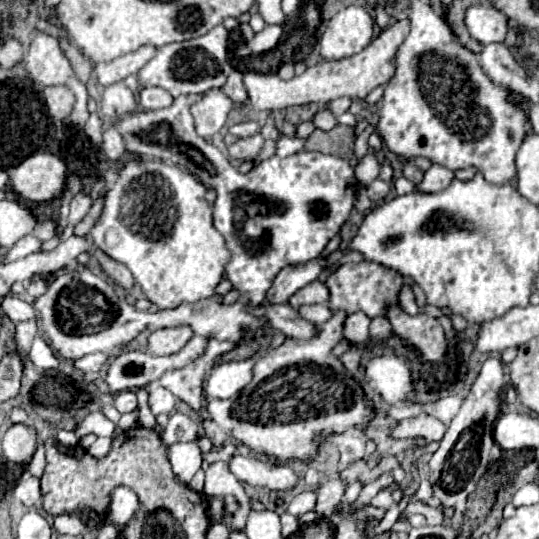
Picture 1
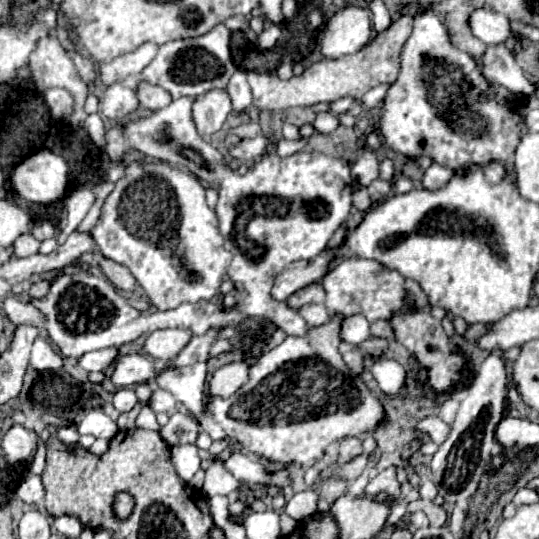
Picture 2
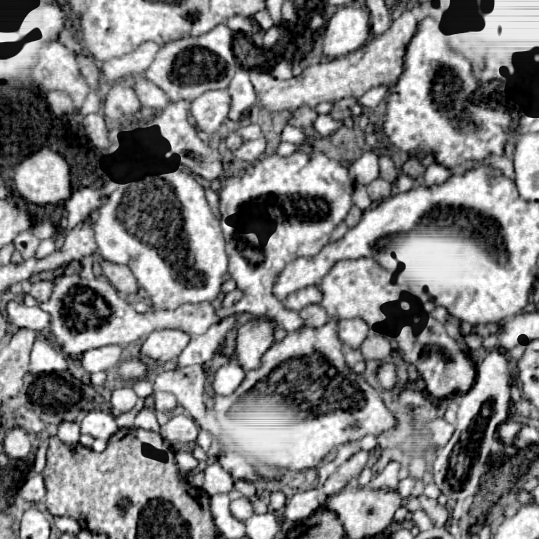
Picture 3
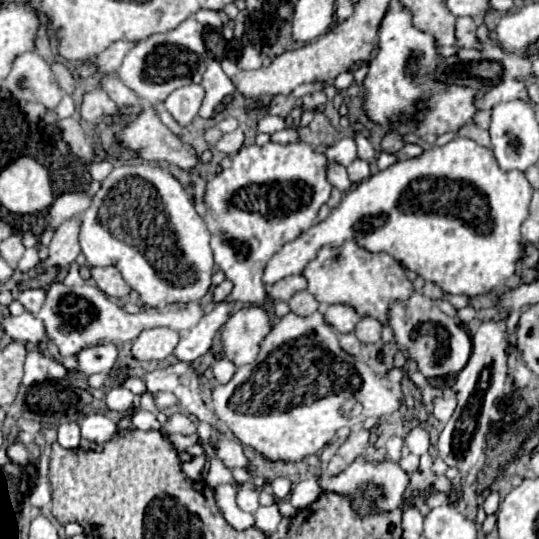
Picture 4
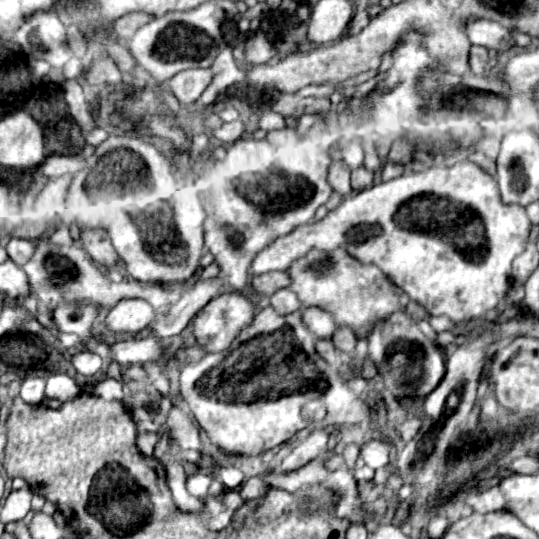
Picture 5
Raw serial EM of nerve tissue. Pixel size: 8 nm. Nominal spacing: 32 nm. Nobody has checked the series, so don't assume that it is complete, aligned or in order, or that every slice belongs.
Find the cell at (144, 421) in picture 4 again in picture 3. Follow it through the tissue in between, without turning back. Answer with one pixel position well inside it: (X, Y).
(147, 420)

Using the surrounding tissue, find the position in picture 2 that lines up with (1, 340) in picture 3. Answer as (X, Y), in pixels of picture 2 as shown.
(1, 340)

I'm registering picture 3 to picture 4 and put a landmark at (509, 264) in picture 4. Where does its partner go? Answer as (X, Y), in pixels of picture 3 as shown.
(522, 295)

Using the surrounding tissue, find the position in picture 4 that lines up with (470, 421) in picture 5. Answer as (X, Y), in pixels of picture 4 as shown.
(506, 392)

